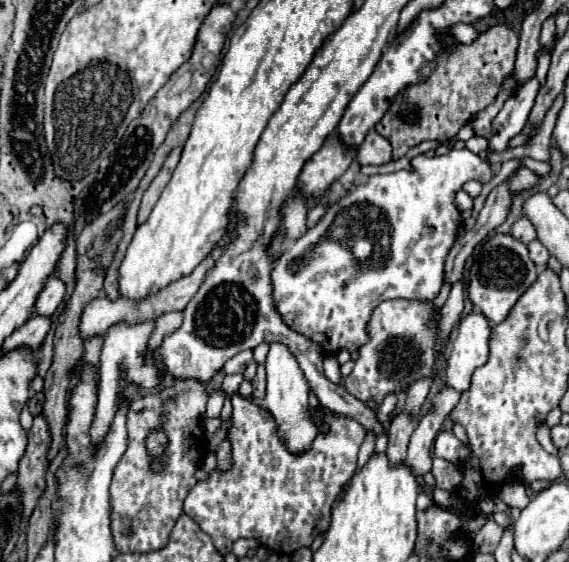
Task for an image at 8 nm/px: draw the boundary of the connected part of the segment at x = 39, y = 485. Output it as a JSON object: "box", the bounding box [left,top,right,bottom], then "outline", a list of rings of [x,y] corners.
{"box":[17,415,51,519],"outline":[[[43,415],[33,417],[33,425],[27,431],[27,449],[19,461],[17,487],[21,491],[21,505],[25,519],[31,517],[37,499],[45,491],[45,471],[47,471],[47,449],[51,445],[51,435],[47,433],[47,423]]]}

